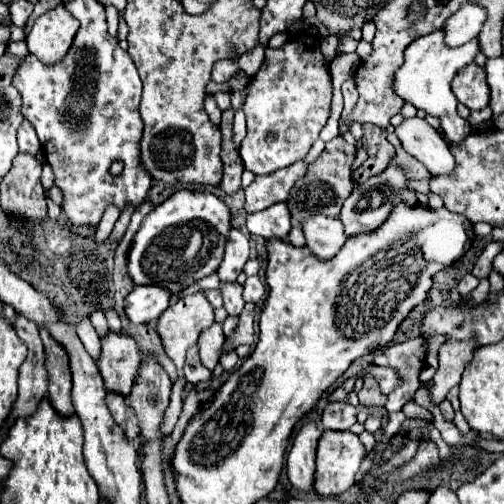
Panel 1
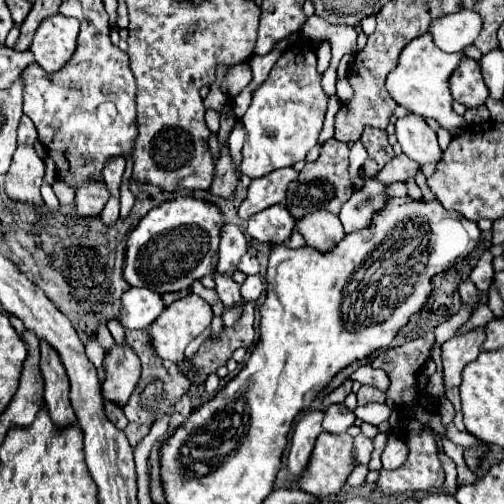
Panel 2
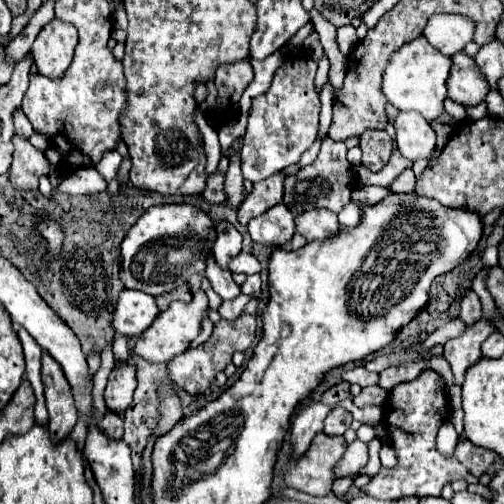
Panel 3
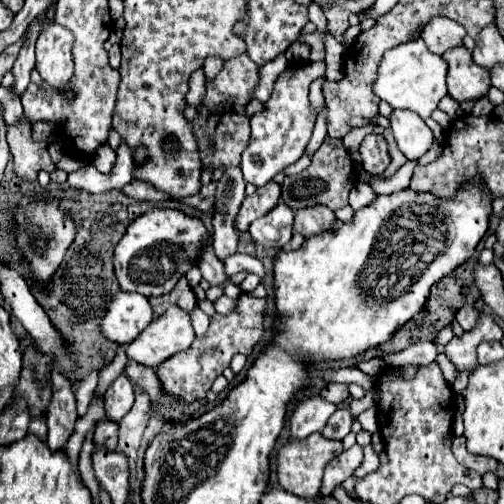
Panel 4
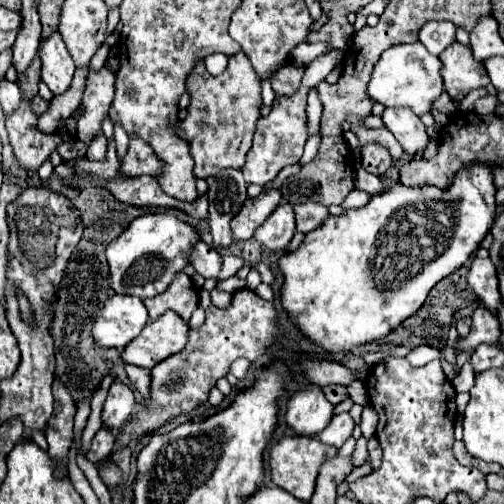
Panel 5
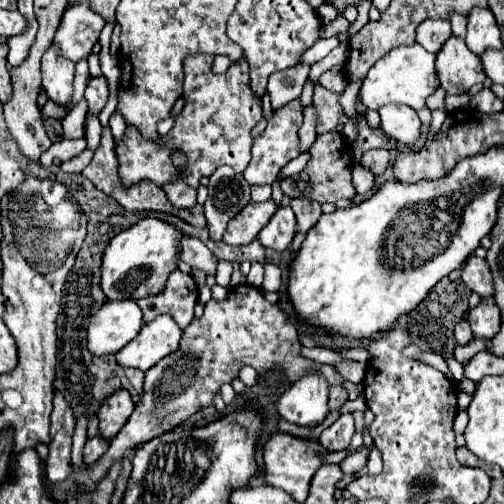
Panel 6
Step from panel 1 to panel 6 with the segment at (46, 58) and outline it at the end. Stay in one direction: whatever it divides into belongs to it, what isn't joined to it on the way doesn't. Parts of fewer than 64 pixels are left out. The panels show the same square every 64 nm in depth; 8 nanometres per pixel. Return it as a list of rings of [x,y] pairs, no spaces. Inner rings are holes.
[[[50,46],[42,56],[42,86],[52,102],[68,106],[72,102],[74,62],[60,56],[60,48]]]

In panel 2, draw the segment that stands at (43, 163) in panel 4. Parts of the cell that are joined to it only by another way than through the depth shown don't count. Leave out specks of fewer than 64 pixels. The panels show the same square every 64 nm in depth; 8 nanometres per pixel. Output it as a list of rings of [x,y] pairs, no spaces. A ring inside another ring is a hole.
[[[18,144],[12,166],[6,174],[6,192],[12,200],[28,202],[32,206],[42,206],[40,184],[44,178],[46,166],[44,160],[36,154],[30,144]]]

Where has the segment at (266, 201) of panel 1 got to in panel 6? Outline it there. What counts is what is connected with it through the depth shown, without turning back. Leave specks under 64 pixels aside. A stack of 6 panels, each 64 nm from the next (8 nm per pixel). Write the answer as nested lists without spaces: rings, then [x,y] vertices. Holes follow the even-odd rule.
[[[274,200],[262,202],[262,204],[254,204],[250,202],[236,218],[232,218],[232,222],[228,224],[228,232],[224,232],[224,240],[230,246],[246,246],[250,244],[258,232],[268,224],[268,220],[272,218],[272,214],[276,212],[276,204]]]

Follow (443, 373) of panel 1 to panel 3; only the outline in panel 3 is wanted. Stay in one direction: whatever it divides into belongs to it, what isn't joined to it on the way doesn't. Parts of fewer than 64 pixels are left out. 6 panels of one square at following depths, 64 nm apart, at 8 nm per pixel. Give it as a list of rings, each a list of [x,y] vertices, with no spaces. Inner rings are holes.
[[[478,320],[474,326],[470,326],[462,336],[448,340],[444,344],[444,358],[450,362],[450,368],[454,372],[454,384],[462,386],[466,370],[476,364],[480,354],[480,344],[496,330],[496,326],[490,320]]]

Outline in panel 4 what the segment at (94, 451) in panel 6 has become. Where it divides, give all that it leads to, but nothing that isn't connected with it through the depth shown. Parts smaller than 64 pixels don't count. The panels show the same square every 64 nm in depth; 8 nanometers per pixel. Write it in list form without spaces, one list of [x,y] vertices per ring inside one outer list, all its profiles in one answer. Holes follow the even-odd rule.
[[[102,420],[100,424],[96,424],[94,442],[100,442],[100,448],[108,448],[108,452],[114,450],[118,442],[118,424],[110,420]]]

